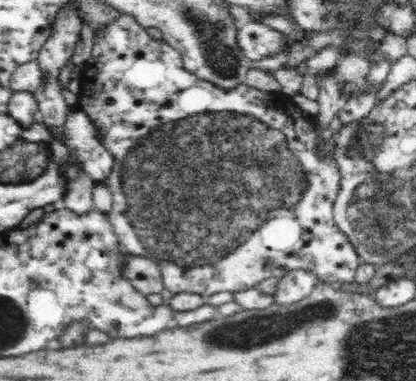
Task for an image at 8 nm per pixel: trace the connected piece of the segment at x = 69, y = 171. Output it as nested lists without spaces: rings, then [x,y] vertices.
[[[61,164],[60,176],[67,180],[67,194],[64,196],[64,206],[76,214],[86,214],[93,209],[94,181],[76,165]]]

